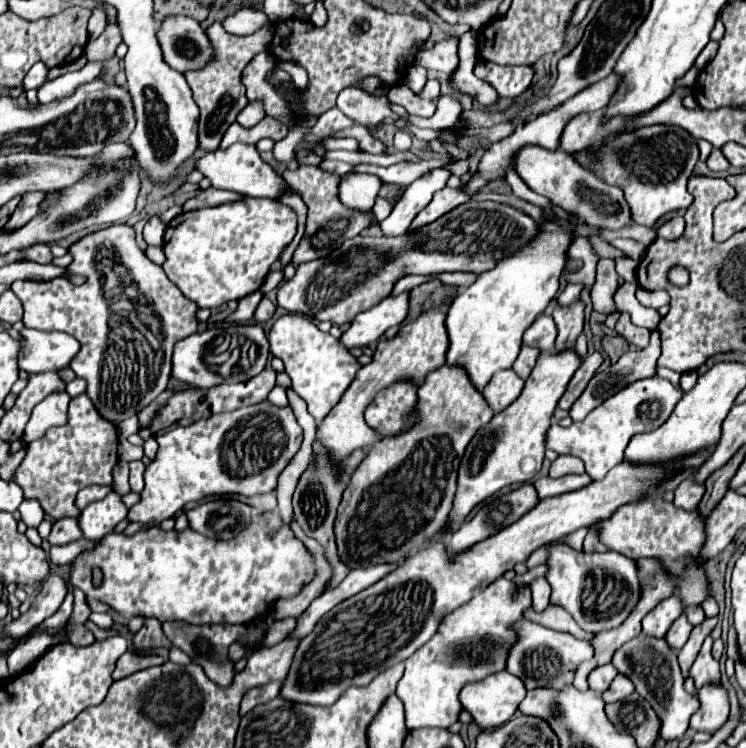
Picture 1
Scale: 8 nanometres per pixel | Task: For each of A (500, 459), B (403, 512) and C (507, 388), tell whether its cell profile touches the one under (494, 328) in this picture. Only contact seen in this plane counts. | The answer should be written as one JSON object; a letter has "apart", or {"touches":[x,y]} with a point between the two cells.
{"A":"apart","B":{"touches":[467,374]},"C":{"touches":[493,375]}}

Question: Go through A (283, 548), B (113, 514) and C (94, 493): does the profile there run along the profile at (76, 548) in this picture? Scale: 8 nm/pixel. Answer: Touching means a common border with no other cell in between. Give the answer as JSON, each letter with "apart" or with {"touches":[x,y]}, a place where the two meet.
{"A":{"touches":[84,551]},"B":{"touches":[90,539]},"C":"apart"}

